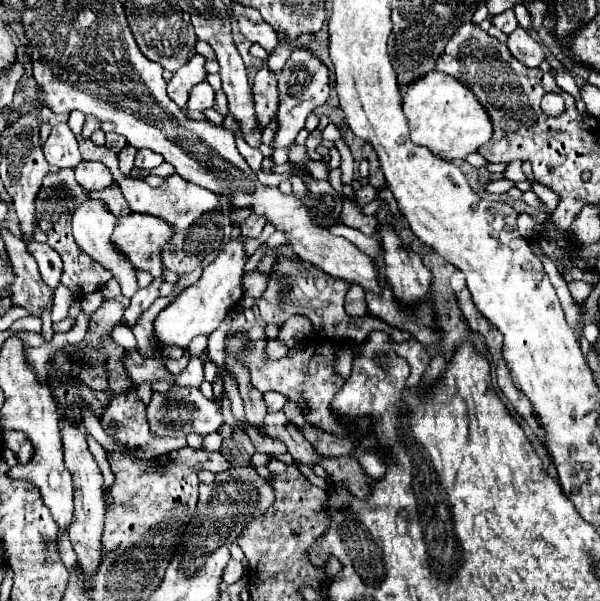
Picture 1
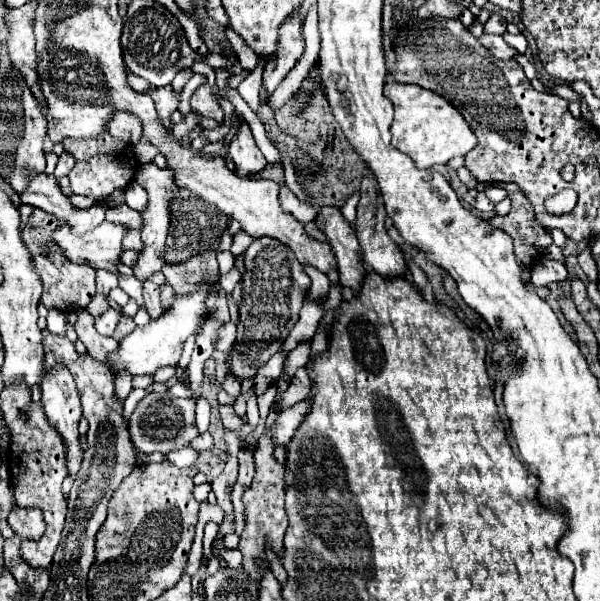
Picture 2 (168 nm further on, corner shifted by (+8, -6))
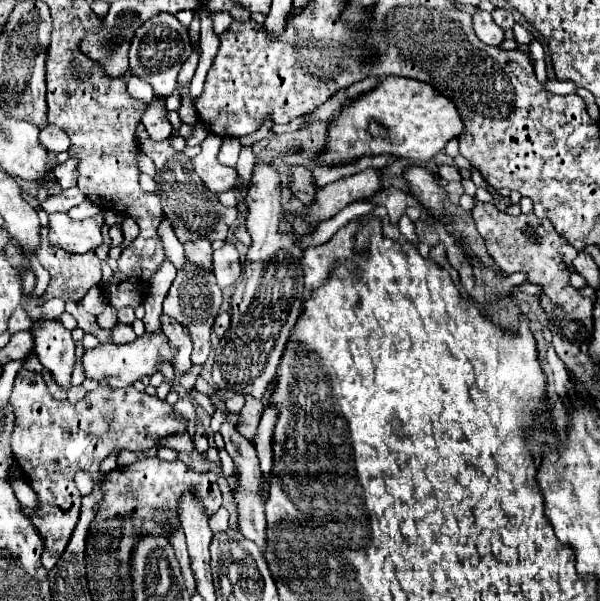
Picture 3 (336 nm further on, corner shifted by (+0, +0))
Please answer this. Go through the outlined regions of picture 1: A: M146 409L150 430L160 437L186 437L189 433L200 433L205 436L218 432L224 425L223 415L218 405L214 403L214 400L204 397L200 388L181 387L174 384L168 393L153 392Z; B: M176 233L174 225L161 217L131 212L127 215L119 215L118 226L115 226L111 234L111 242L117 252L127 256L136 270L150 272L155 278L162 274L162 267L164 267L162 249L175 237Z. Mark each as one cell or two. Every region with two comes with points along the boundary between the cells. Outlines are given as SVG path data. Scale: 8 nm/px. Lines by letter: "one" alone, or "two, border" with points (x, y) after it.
A: one
B: one

